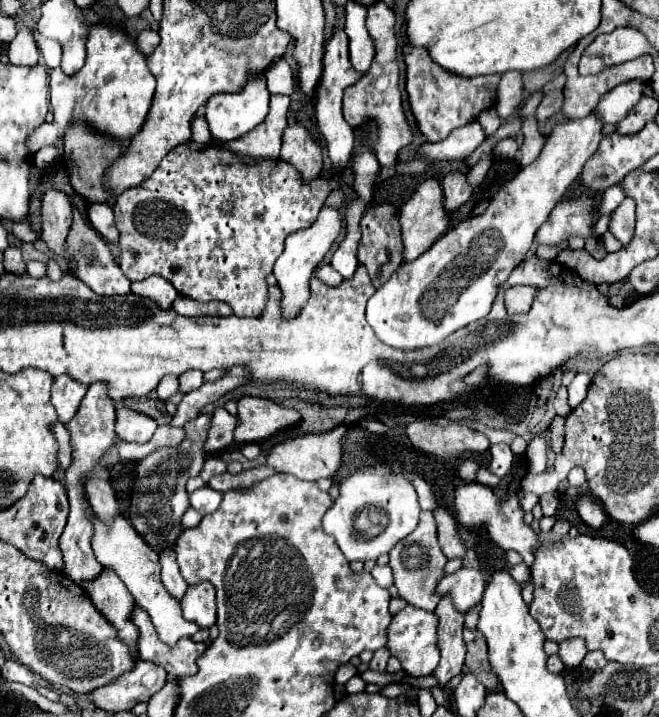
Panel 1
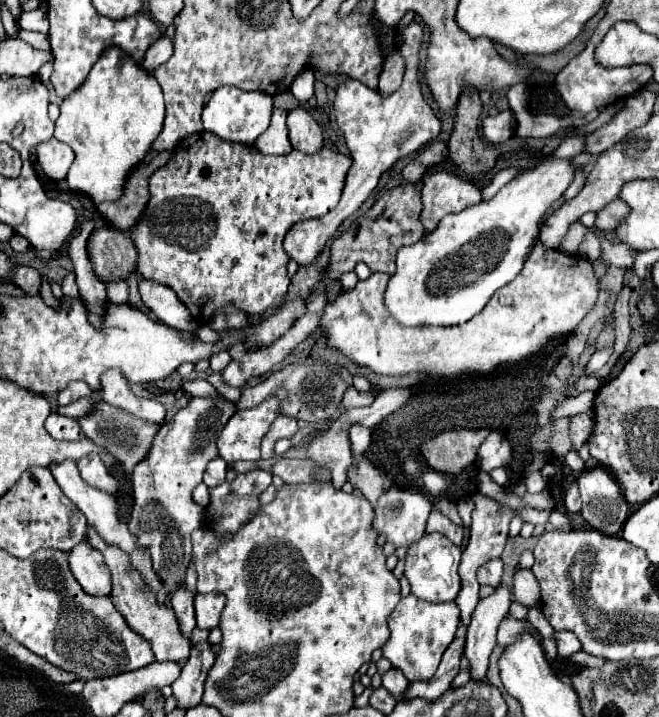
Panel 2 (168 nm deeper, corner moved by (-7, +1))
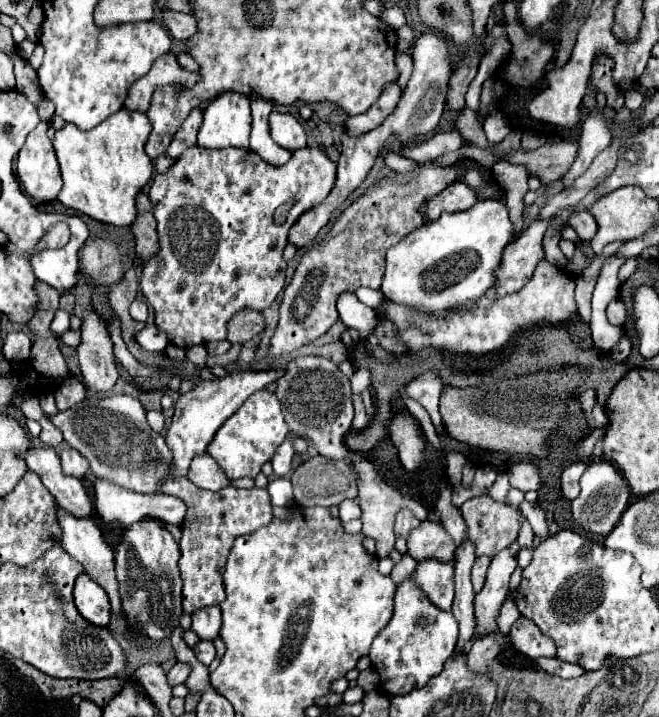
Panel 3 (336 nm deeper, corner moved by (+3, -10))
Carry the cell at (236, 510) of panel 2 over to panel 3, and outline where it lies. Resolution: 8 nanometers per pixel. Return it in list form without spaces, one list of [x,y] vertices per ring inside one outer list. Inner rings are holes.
[[[113,394],[113,396],[101,396],[101,398],[87,398],[81,404],[75,404],[73,408],[63,410],[49,418],[53,418],[53,424],[63,432],[65,442],[89,460],[89,466],[97,478],[113,480],[117,484],[123,484],[129,490],[143,492],[143,494],[177,496],[185,502],[187,514],[185,514],[185,520],[181,522],[181,540],[179,540],[179,548],[181,548],[179,570],[183,578],[183,612],[193,614],[199,608],[221,604],[221,600],[225,600],[223,572],[225,572],[225,560],[229,558],[229,548],[233,548],[233,540],[237,536],[253,532],[269,524],[269,520],[273,520],[273,512],[271,512],[273,506],[271,506],[269,492],[263,488],[245,490],[245,488],[233,488],[233,486],[227,486],[221,492],[205,492],[205,490],[199,490],[195,484],[191,484],[185,476],[169,476],[169,464],[173,460],[173,452],[169,452],[169,446],[165,444],[161,434],[155,434],[149,428],[145,420],[145,408],[133,396]]]

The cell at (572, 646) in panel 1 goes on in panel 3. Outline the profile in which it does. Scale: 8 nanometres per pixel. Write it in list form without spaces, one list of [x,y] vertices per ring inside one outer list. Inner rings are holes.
[[[519,618],[509,632],[509,640],[515,650],[525,654],[527,658],[553,658],[555,656],[555,644],[547,636],[541,636],[537,626],[531,620]]]

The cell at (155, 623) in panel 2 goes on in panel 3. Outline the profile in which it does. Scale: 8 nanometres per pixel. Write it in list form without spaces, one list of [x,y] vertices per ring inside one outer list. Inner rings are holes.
[[[57,506],[57,522],[61,528],[61,548],[71,554],[75,560],[79,560],[85,568],[85,572],[97,582],[101,584],[101,588],[105,588],[109,602],[111,602],[111,610],[113,616],[121,616],[121,598],[119,598],[119,590],[117,590],[117,580],[115,580],[115,560],[113,560],[113,550],[105,544],[101,530],[97,526],[97,522],[93,518],[77,518],[71,512],[63,510],[61,506]]]

